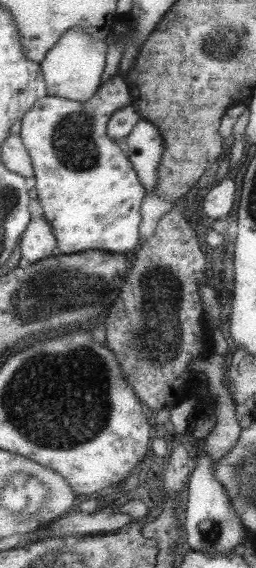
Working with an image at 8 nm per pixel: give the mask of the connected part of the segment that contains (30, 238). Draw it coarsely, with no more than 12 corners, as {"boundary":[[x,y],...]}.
{"boundary":[[34,218],[20,240],[20,256],[34,264],[56,247],[51,226]]}

